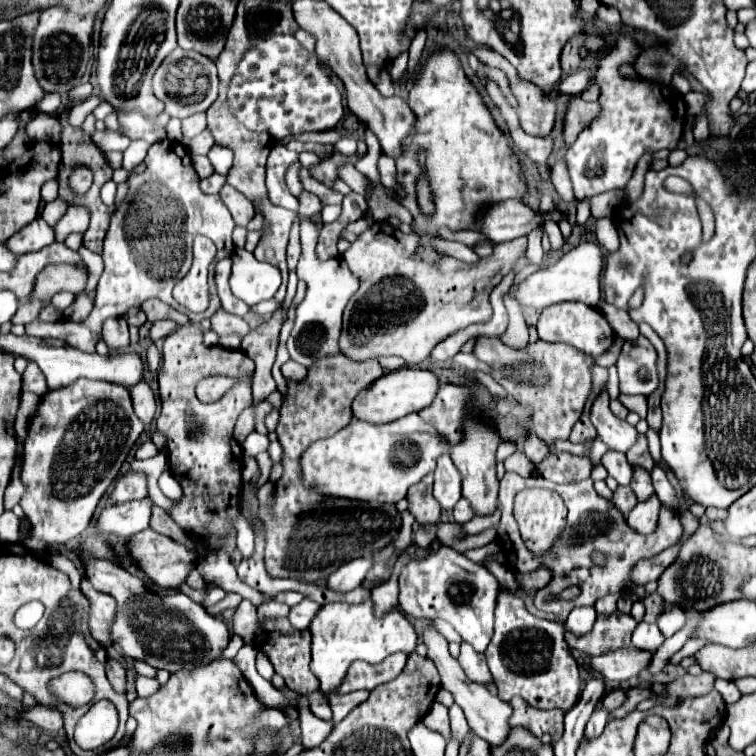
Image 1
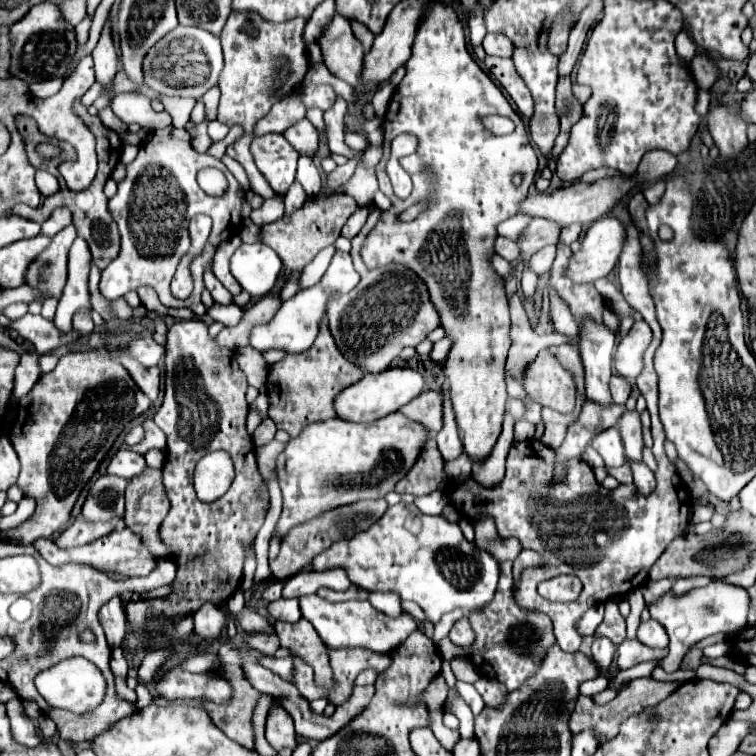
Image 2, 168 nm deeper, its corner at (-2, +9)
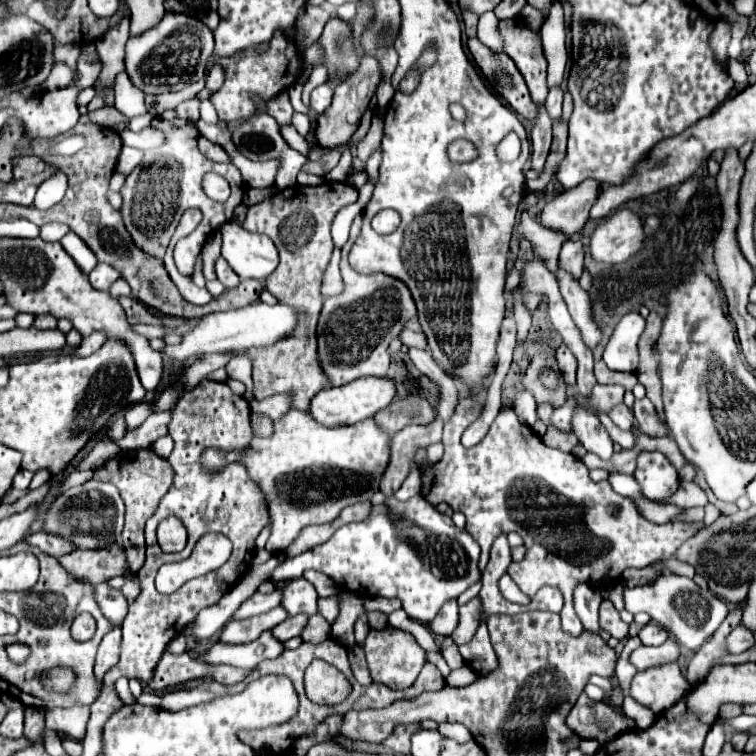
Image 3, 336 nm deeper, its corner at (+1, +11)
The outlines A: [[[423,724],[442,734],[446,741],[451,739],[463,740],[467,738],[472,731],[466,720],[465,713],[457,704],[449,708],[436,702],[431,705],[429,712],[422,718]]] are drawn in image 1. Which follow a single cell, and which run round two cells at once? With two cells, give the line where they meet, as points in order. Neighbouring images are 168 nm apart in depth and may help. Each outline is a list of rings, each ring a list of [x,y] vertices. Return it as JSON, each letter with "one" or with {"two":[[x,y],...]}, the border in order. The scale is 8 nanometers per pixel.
{"A":{"two":[[448,708],[449,723],[450,737]]}}

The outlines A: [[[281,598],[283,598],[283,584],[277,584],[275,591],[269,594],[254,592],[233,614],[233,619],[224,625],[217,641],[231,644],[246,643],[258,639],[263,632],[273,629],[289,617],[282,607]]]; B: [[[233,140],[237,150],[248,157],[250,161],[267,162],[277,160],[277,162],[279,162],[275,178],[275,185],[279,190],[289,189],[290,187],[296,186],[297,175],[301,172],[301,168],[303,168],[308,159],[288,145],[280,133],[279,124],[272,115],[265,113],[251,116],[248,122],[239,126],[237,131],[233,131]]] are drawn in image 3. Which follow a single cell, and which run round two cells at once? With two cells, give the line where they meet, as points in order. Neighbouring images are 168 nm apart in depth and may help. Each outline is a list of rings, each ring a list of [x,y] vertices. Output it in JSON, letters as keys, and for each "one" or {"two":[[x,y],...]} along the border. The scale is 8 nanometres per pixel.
{"A":{"two":[[280,604],[259,614],[242,619],[233,619]]},"B":"one"}

